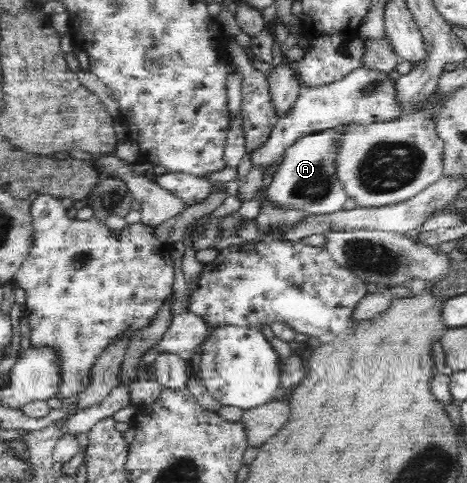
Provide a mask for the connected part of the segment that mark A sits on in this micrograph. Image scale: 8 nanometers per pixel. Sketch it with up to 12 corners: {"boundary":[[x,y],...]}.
{"boundary":[[305,136],[267,187],[274,209],[343,210],[333,140]]}

